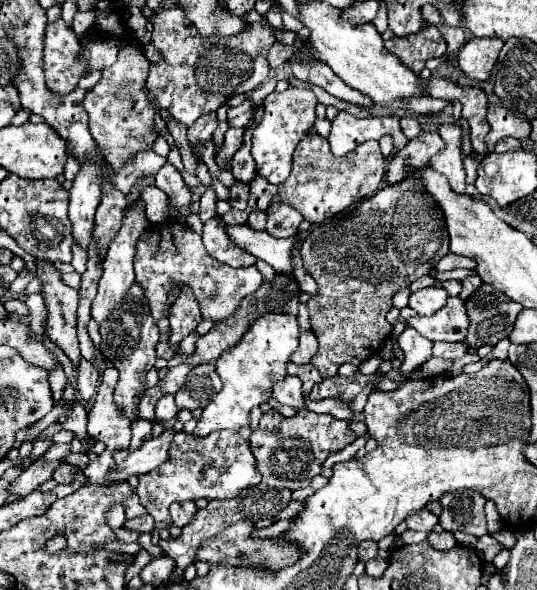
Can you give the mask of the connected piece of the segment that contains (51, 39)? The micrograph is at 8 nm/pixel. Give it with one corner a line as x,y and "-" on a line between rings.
59,19
47,25
43,69
45,83
51,91
65,95
77,87
77,81
87,73
87,63
77,61
81,41
75,37
73,29
65,27

